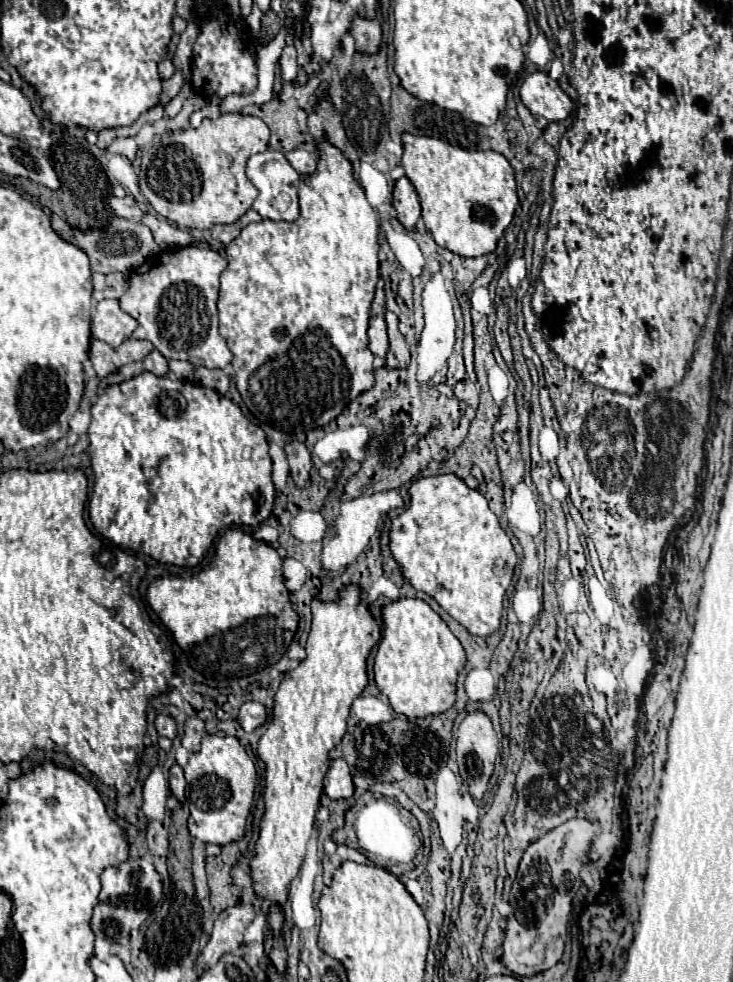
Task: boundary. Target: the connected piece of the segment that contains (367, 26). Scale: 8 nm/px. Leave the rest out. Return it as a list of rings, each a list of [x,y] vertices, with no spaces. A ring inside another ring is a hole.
[[[355,16],[353,24],[351,24],[351,34],[355,38],[355,48],[365,52],[365,54],[373,54],[379,50],[381,44],[381,26],[377,18],[363,18],[363,16]]]

